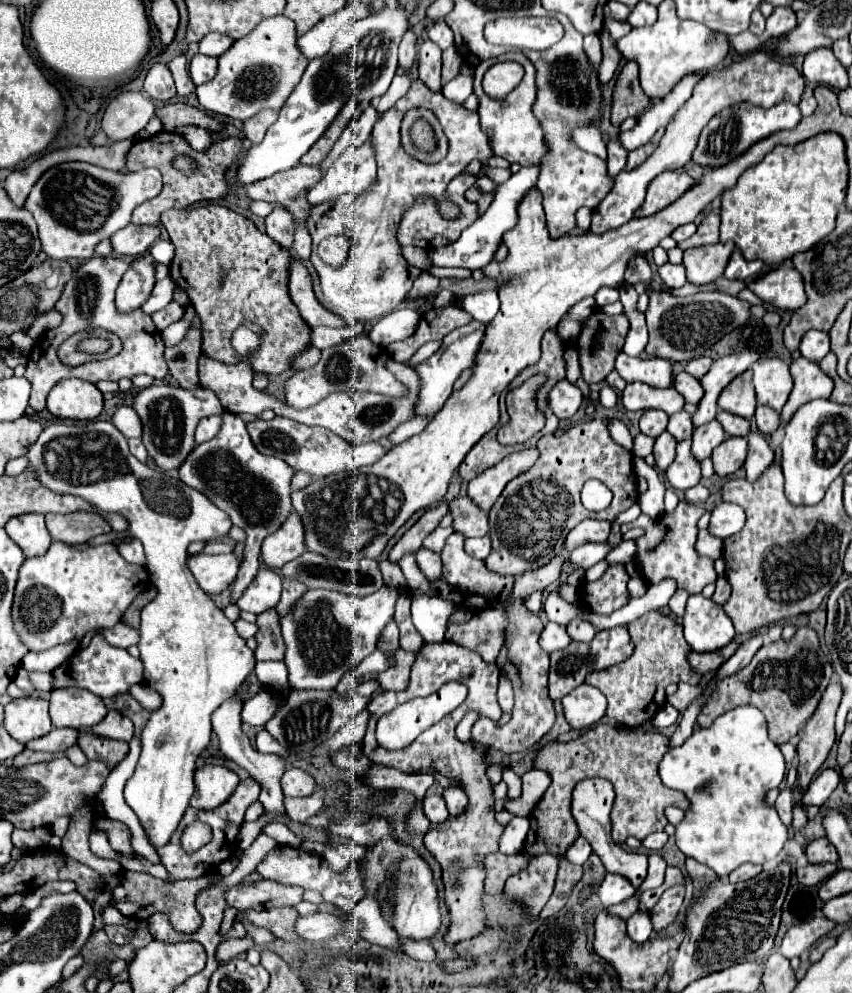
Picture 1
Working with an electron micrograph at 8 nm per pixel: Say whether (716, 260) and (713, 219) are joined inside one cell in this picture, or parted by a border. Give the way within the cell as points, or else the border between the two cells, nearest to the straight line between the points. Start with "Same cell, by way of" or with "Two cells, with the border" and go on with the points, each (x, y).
Two cells, with the border (683, 251), (687, 250), (688, 248), (693, 248), (696, 246), (715, 244), (719, 241)

